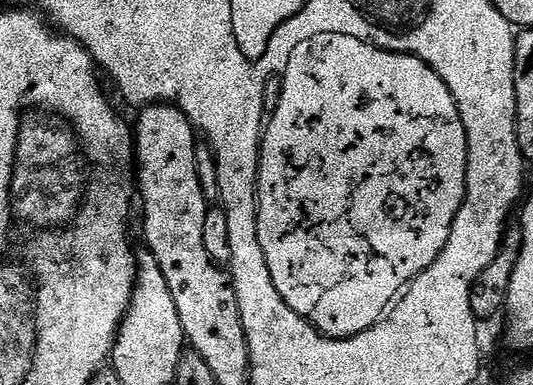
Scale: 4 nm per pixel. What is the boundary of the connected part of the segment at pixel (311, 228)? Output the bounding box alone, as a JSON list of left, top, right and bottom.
[257,36,469,340]

